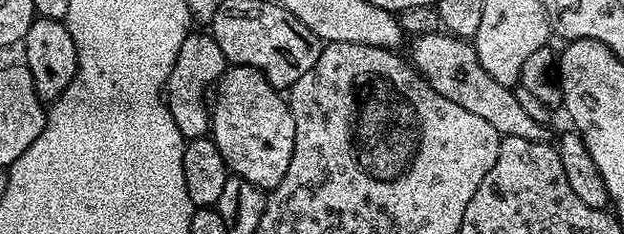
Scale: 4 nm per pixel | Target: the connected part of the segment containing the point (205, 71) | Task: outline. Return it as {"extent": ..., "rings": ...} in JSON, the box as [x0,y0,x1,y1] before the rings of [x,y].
{"extent":[165,31,229,140],"rings":[[[206,31],[188,32],[185,42],[181,42],[181,50],[177,50],[177,62],[173,62],[173,70],[167,79],[165,103],[169,114],[173,114],[173,122],[177,122],[177,130],[187,140],[195,140],[199,136],[207,136],[209,132],[209,108],[203,105],[203,95],[207,87],[214,85],[219,77],[227,71],[229,62],[225,54],[221,54],[221,46]]]}

